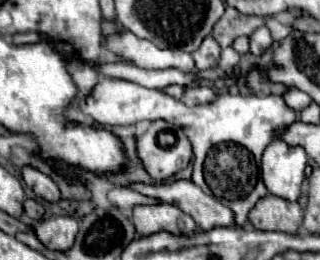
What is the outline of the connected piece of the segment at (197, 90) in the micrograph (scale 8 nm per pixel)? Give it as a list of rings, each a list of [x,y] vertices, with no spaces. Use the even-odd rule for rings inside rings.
[[[191,85],[191,87],[185,87],[183,97],[181,97],[181,101],[187,103],[187,105],[199,105],[199,103],[207,103],[207,101],[213,101],[213,99],[215,99],[213,89],[205,87],[205,85]]]

